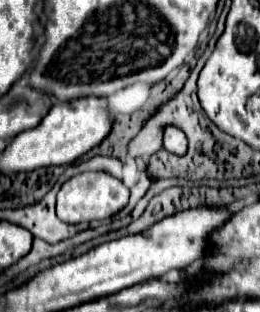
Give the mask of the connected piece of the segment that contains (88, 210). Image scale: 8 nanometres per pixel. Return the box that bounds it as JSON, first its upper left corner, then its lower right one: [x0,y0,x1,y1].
[57,171,129,223]

